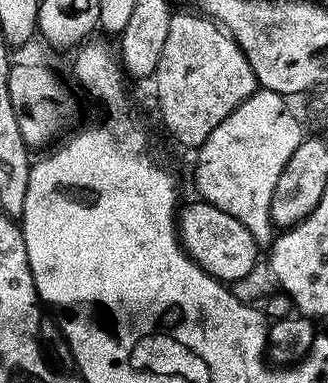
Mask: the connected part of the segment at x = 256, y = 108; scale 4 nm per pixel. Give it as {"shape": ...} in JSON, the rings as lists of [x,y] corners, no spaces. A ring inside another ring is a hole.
{"shape":[[[262,87],[245,98],[197,149],[198,158],[192,172],[195,193],[203,197],[204,190],[210,190],[212,198],[220,198],[213,206],[241,223],[242,218],[270,218],[278,178],[304,139],[304,132],[289,106],[286,98]],[[202,172],[204,186],[200,184]]]}

